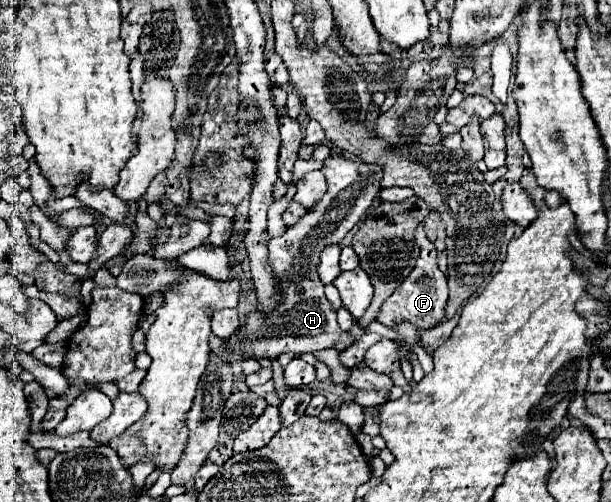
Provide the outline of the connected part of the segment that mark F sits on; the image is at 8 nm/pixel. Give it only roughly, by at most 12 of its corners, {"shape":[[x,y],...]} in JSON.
{"shape":[[417,227],[421,255],[377,321],[419,331],[445,317],[447,279]]}

